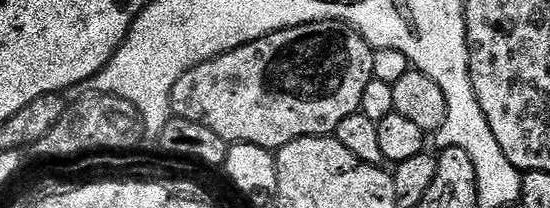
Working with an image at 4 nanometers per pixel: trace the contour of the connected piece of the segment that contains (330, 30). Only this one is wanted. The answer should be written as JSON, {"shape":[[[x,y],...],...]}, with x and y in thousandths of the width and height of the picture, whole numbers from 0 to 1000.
{"shape":[[[573,101],[462,188],[462,207],[355,313],[316,399],[313,534],[331,572],[382,611],[389,649],[404,649],[404,668],[420,692],[462,688],[500,726],[551,659],[609,644],[615,591],[622,591],[629,553],[655,538],[658,452],[665,399],[676,389],[678,341],[680,240],[656,159],[620,101]]]}

